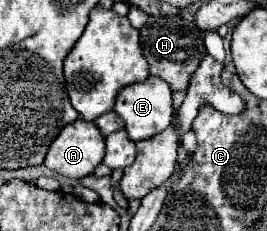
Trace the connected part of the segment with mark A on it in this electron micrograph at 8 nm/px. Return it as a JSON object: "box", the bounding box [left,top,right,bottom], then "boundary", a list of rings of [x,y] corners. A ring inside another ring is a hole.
{"box":[45,118,105,178],"boundary":[[[77,118],[57,134],[45,156],[45,166],[67,178],[89,176],[105,156],[105,136],[95,122]]]}

